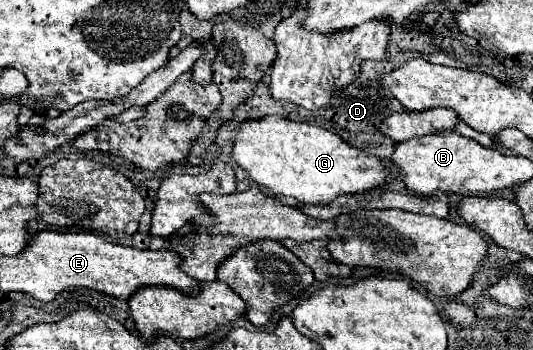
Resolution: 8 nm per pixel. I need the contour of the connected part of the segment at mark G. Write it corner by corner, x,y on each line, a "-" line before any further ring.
268,115
264,119
244,121
236,131
232,157
242,169
246,169
252,175
252,179
258,185
270,187
276,195
292,197
304,205
328,205
340,195
368,193
368,191
384,187
390,177
390,169
376,155
370,155
362,149
348,145
342,137
338,137
336,133
330,133
324,127
288,121
280,115

